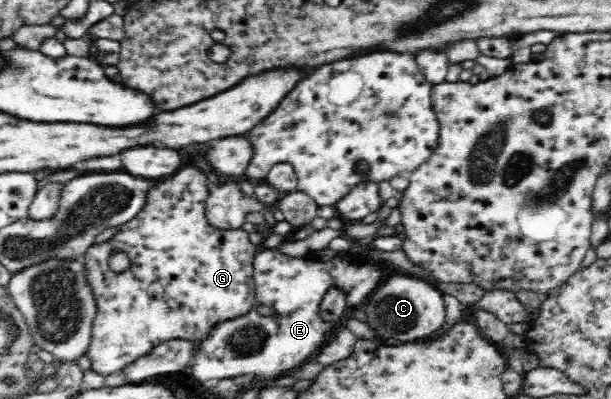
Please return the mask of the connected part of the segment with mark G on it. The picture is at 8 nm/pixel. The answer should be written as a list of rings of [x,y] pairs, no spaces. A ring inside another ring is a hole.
[[[183,168],[181,172],[175,173],[175,176],[170,176],[166,179],[161,179],[159,185],[149,188],[147,192],[147,200],[143,204],[143,208],[139,211],[139,214],[135,216],[133,220],[123,223],[116,227],[115,234],[100,244],[91,245],[87,252],[84,254],[82,260],[83,267],[87,271],[87,283],[91,287],[91,293],[93,293],[93,299],[95,299],[96,314],[95,319],[91,324],[91,338],[89,346],[87,346],[87,356],[91,361],[91,367],[95,369],[95,372],[107,376],[108,374],[115,374],[123,372],[126,366],[134,363],[138,358],[149,354],[155,347],[160,344],[166,343],[168,340],[181,339],[188,340],[194,343],[199,343],[205,340],[211,329],[219,323],[225,321],[235,320],[235,318],[241,318],[241,316],[247,316],[249,312],[253,312],[256,304],[256,284],[254,282],[254,260],[260,247],[257,247],[251,243],[249,239],[249,233],[242,228],[215,228],[206,217],[206,200],[210,195],[208,180],[208,174],[197,168]],[[115,250],[122,250],[128,254],[131,264],[127,270],[123,272],[115,272],[109,266],[109,255]]]

